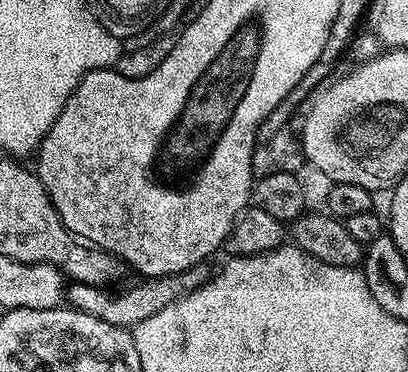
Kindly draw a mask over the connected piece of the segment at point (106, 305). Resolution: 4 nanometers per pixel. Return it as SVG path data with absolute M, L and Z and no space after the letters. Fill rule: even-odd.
M208 262L204 263L196 263L195 266L193 266L191 269L187 269L186 271L180 271L179 273L175 273L174 275L159 275L156 277L145 277L142 278L140 281L141 283L133 283L130 285L130 287L122 286L120 289L122 291L117 291L112 295L112 290L110 290L109 287L92 287L91 285L87 285L86 283L74 283L70 282L67 287L67 303L68 306L73 307L77 311L82 311L83 313L91 313L91 317L99 317L101 321L107 321L109 325L119 325L120 327L126 328L126 329L132 329L135 324L137 324L139 321L147 321L147 317L151 317L152 314L157 313L159 309L163 309L167 305L171 303L171 301L175 301L176 299L182 299L185 295L189 295L191 292L199 289L202 287L203 284L209 282L211 278L211 270L209 271L210 264Z

